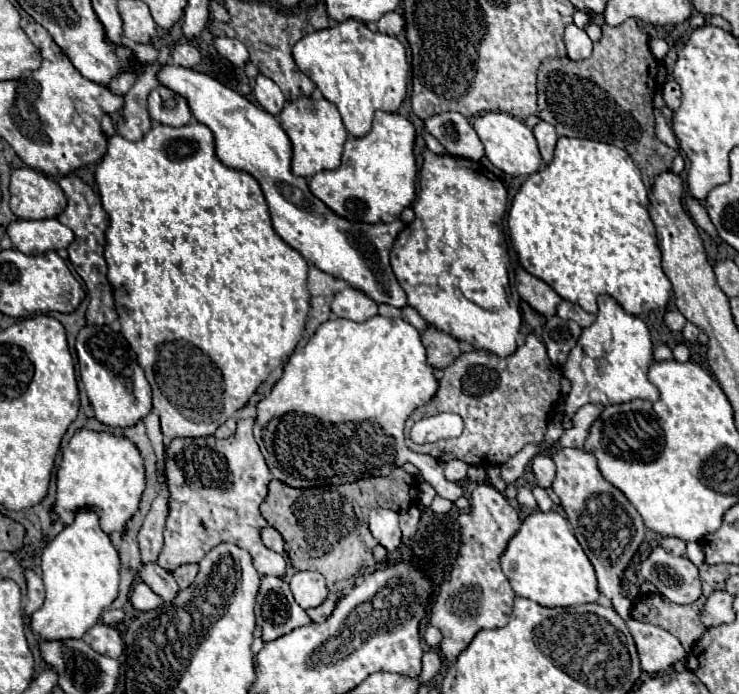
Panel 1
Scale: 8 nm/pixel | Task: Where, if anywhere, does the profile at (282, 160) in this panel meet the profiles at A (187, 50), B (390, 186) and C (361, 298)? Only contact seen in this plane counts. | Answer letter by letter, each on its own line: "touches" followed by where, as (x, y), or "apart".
A: touches (181, 65)
B: touches (342, 216)
C: touches (363, 292)

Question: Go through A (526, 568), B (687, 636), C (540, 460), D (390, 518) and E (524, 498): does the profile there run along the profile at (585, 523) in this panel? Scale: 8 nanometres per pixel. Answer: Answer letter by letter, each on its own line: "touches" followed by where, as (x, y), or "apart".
A: touches (585, 554)
B: touches (631, 609)
C: touches (555, 468)
D: apart
E: apart

